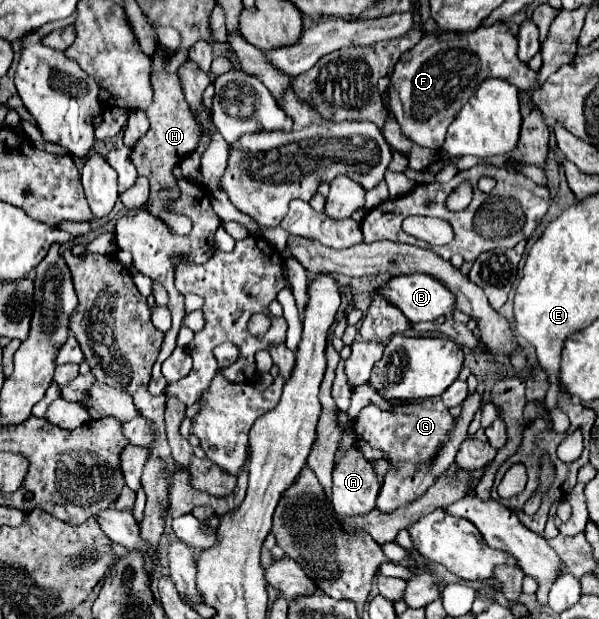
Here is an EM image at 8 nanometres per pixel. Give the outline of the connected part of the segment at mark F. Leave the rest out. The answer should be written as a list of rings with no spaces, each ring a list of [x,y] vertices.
[[[497,22],[489,28],[479,28],[475,32],[447,32],[445,36],[423,36],[421,42],[405,52],[395,64],[391,76],[391,110],[401,126],[401,130],[419,146],[439,150],[445,142],[449,124],[457,118],[457,112],[469,102],[473,92],[489,78],[501,78],[515,84],[521,92],[527,92],[537,82],[537,72],[529,68],[527,62],[517,58],[517,40],[503,22]]]

